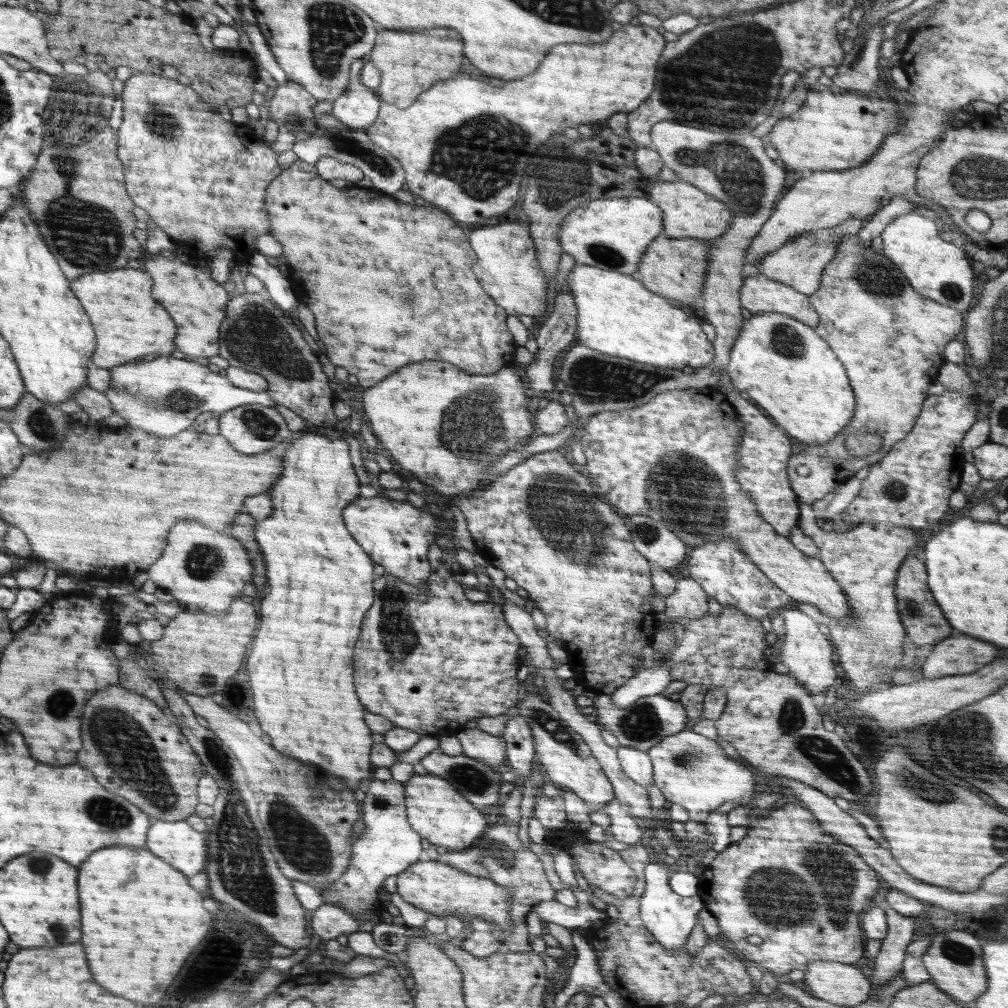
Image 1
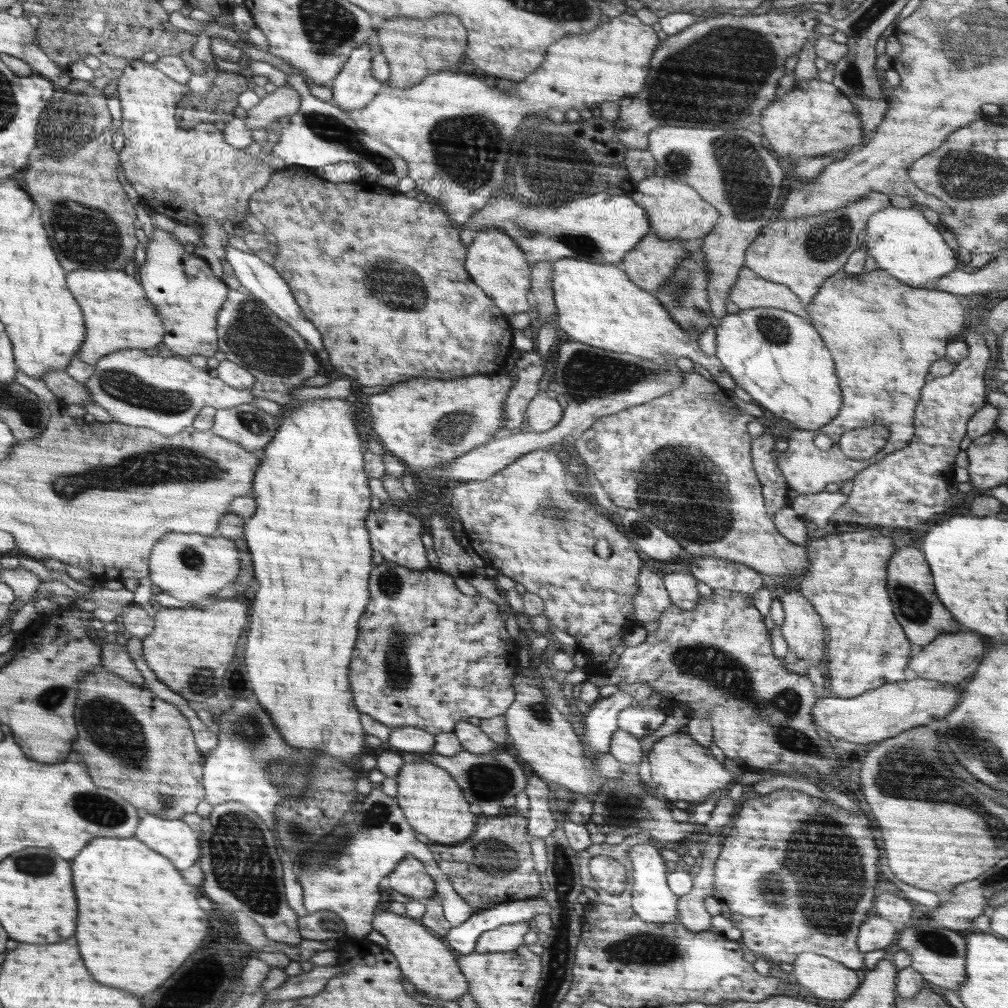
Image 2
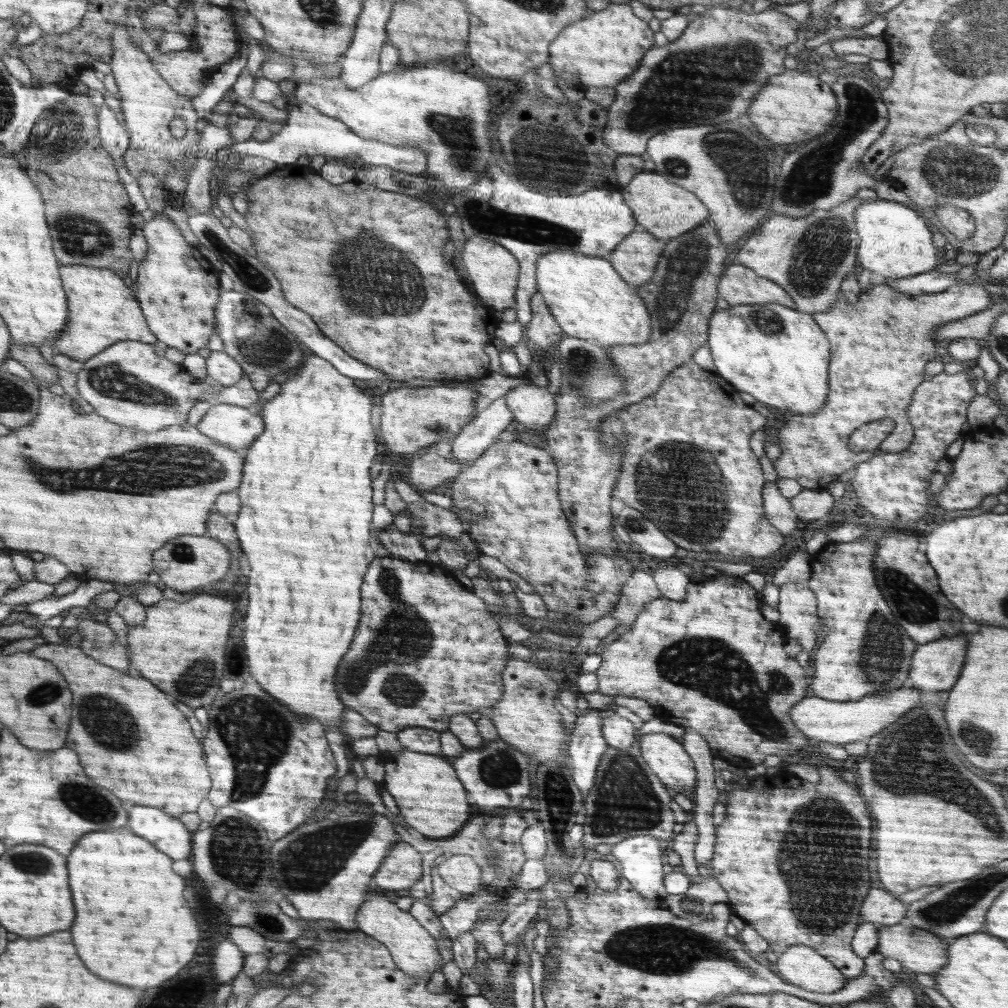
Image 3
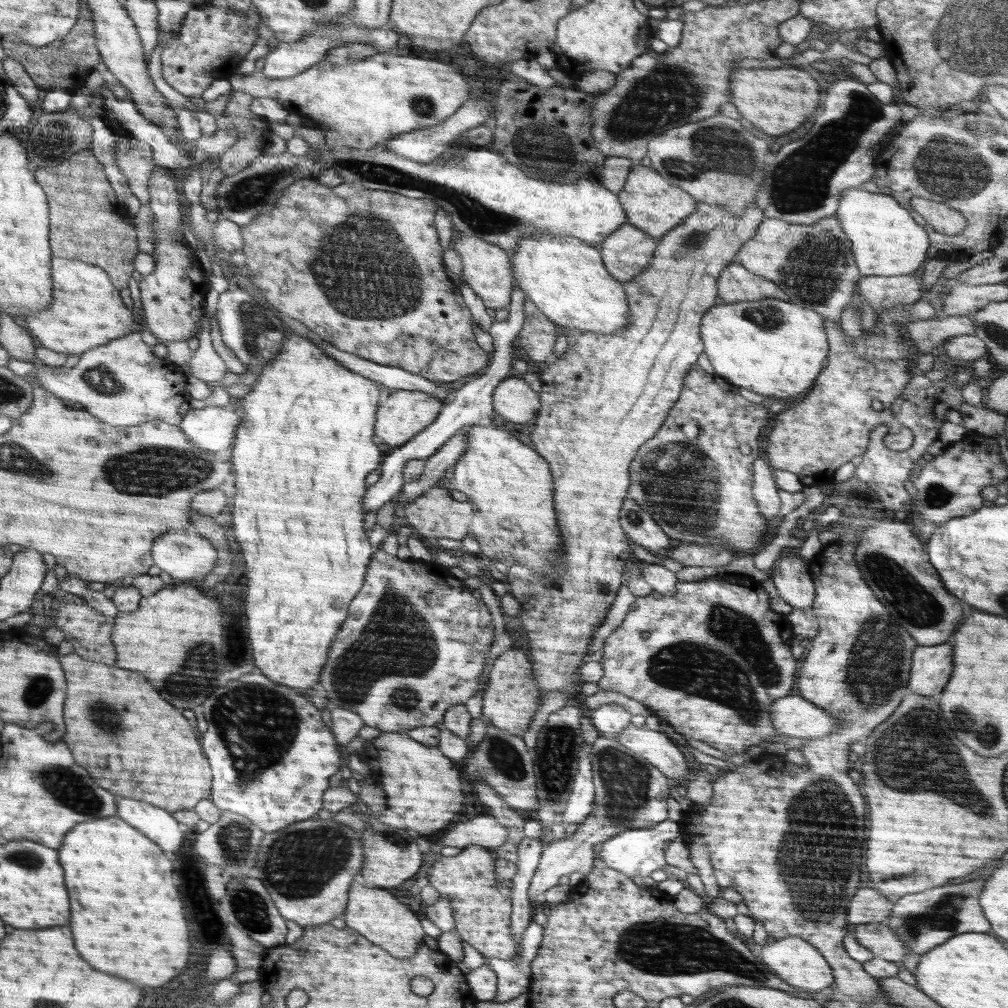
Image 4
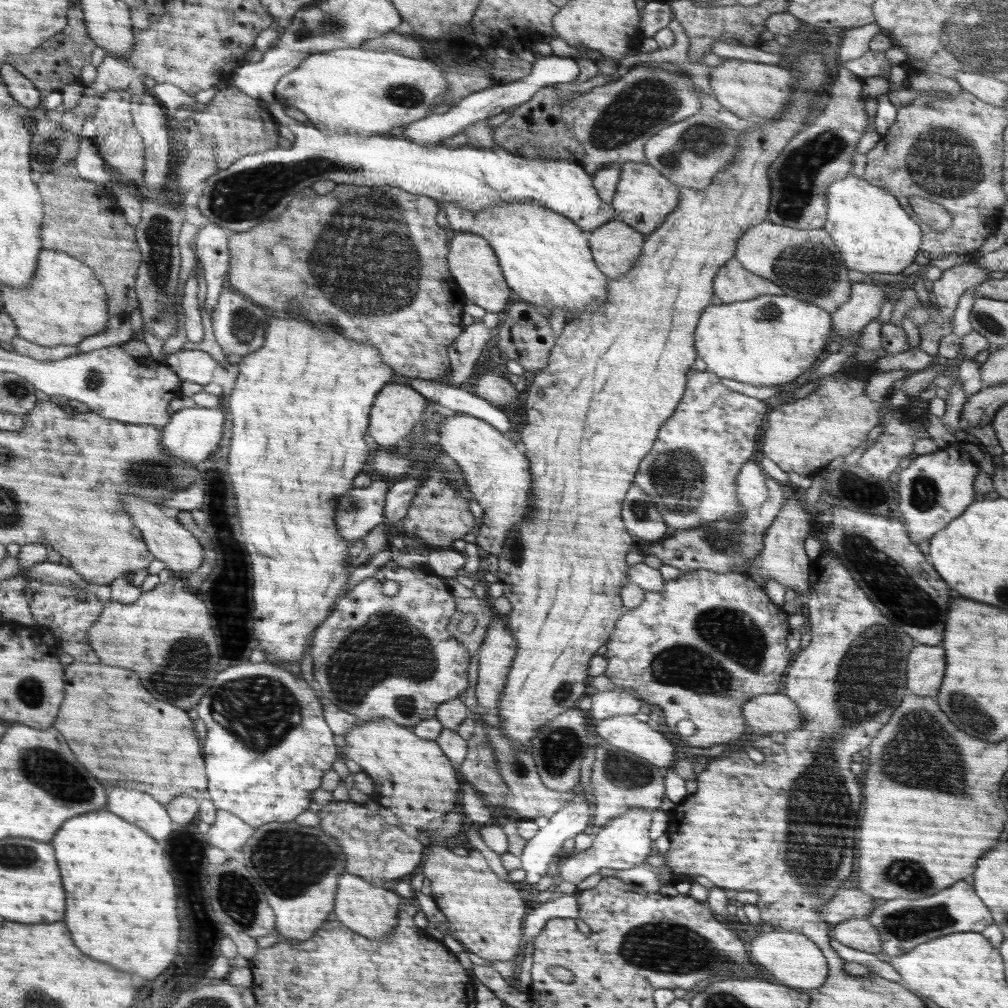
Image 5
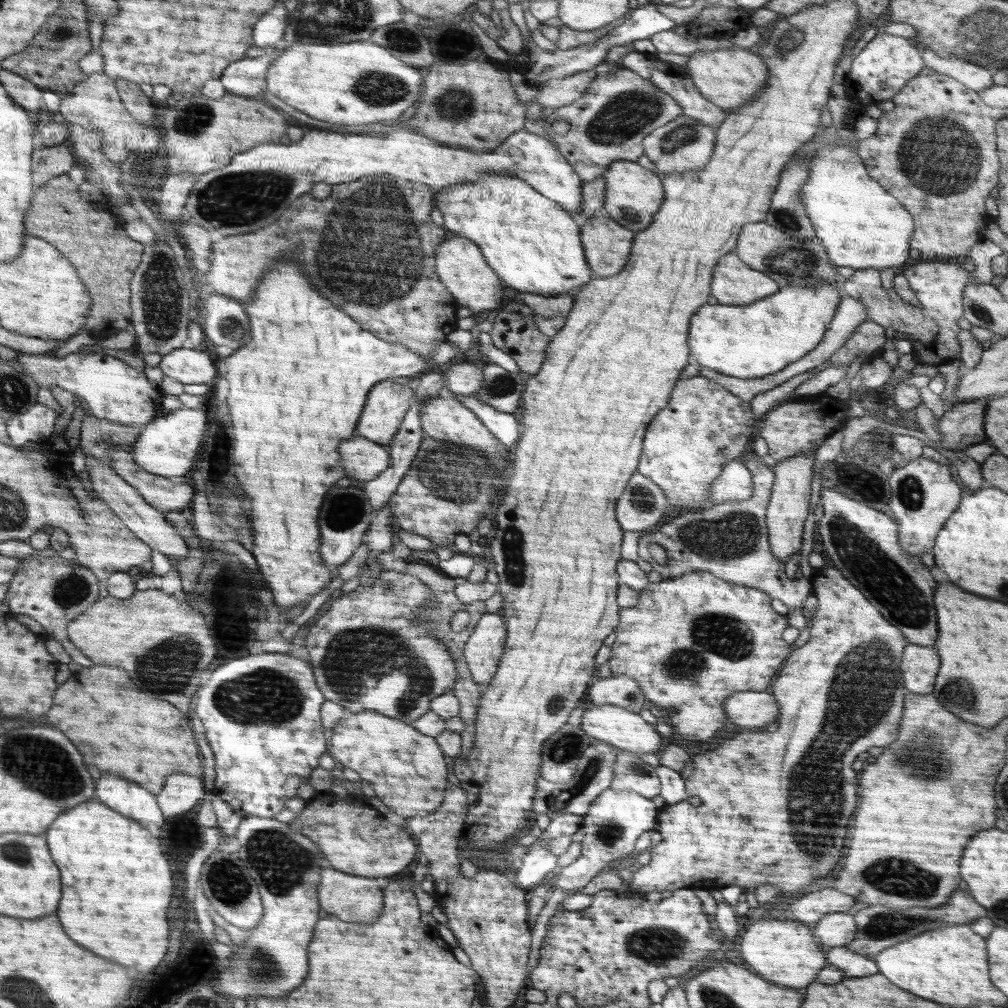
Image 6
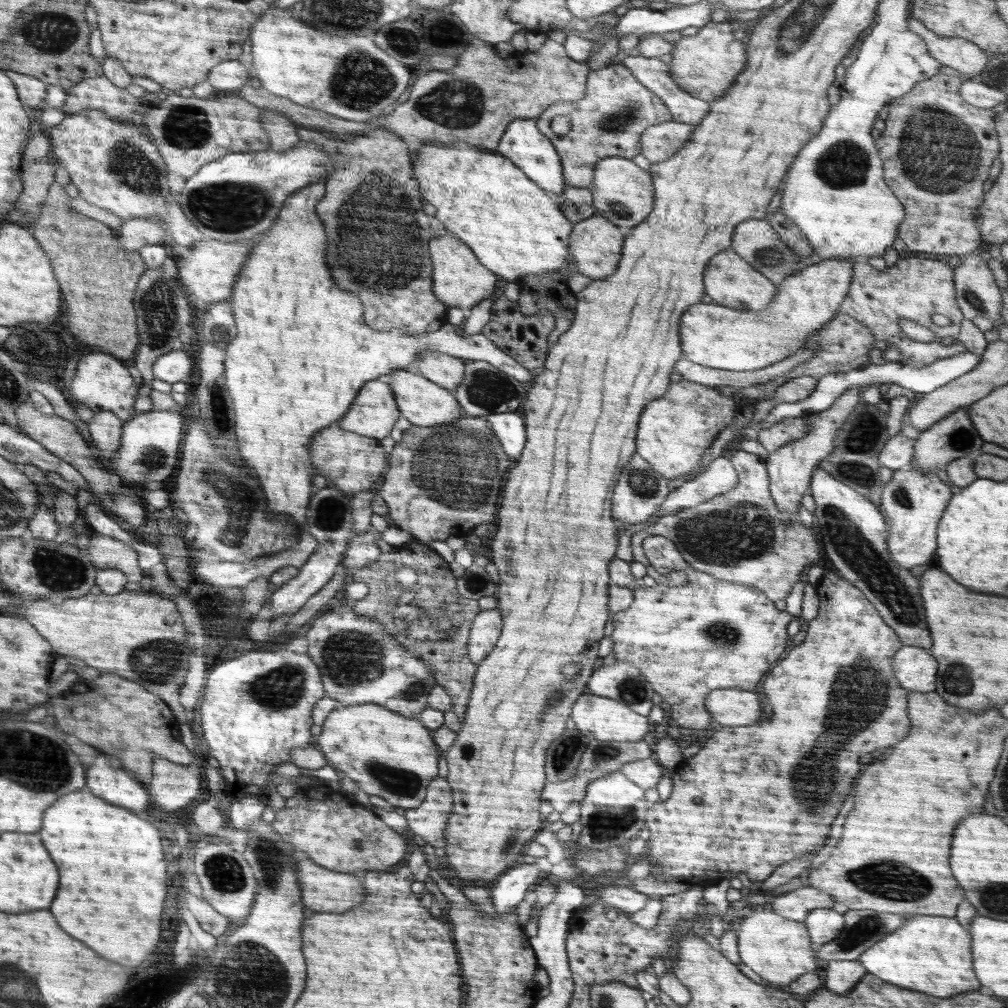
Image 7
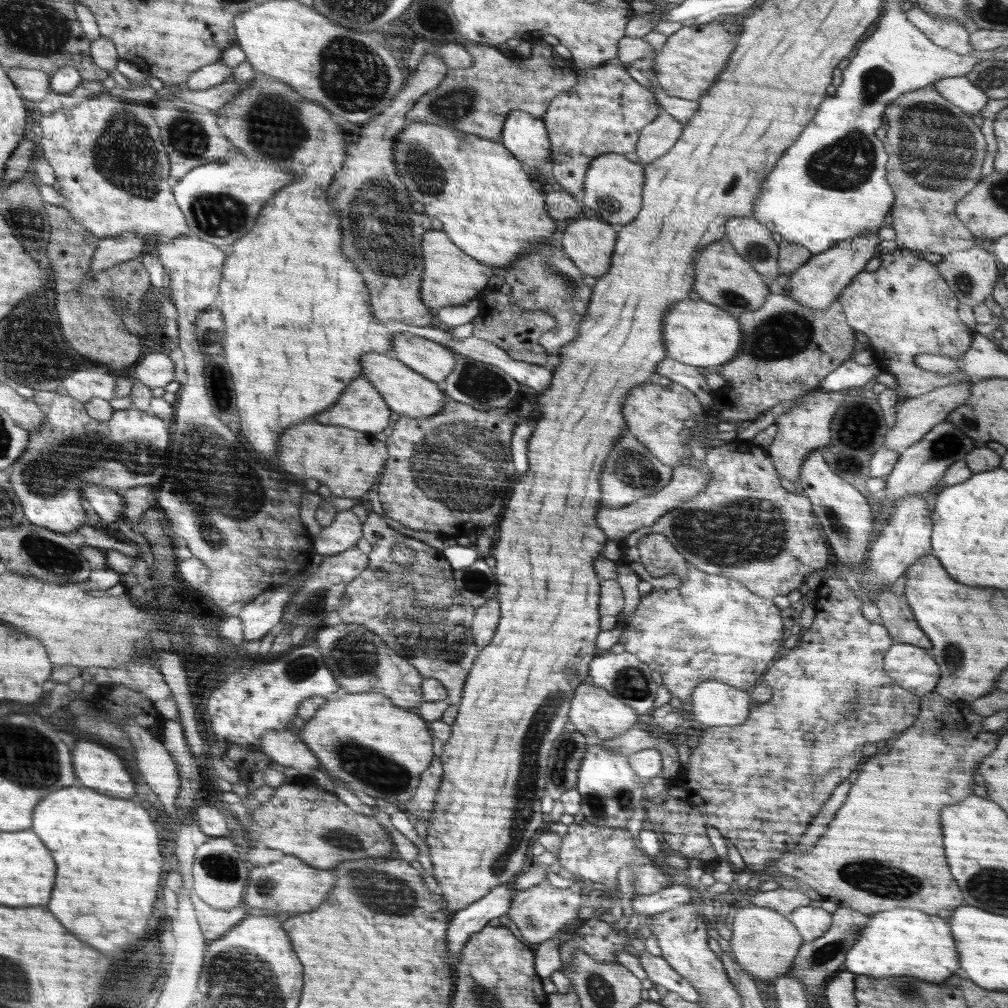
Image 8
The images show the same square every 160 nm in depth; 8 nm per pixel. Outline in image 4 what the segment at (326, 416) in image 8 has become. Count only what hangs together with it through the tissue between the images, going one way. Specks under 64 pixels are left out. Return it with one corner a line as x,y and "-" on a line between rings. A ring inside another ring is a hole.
405,389
388,391
377,414
377,435
380,442
384,442
392,448
406,444
437,419
443,406
445,406
445,402
426,392

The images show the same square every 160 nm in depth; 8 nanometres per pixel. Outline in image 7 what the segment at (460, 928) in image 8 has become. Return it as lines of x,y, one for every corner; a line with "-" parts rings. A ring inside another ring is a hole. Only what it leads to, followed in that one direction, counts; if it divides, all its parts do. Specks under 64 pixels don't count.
538,857
534,864
523,862
506,872
491,888
490,895
496,912
514,909
524,900
524,894
548,876
552,868
546,857

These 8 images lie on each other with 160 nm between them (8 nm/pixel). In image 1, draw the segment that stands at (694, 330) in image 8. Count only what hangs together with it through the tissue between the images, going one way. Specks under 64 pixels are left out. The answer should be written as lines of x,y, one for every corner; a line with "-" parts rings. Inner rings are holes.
778,312
752,315
749,320
744,320
740,331
731,350
731,362
726,368
732,386
740,393
748,394
751,402
764,408
779,427
805,446
820,446
836,438
852,420
856,402
842,362
828,348
826,340
810,326

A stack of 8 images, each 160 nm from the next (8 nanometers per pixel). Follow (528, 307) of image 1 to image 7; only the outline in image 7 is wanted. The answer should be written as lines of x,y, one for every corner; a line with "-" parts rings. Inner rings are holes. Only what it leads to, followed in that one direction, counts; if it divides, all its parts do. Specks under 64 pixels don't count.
447,233
444,236
434,238
434,244
430,244
430,252
434,252
433,264
433,291
438,300
444,301
448,308
472,308
482,300
492,298
494,286
496,286
496,273
486,269
473,249
458,237

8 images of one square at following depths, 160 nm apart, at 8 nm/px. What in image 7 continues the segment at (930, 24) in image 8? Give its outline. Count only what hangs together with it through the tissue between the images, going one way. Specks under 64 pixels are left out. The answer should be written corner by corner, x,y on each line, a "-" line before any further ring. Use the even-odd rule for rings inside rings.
912,17
907,20
907,27
924,39
928,53
940,64
950,66
971,79
982,74
989,56
977,44
957,36
938,36
928,30
922,21

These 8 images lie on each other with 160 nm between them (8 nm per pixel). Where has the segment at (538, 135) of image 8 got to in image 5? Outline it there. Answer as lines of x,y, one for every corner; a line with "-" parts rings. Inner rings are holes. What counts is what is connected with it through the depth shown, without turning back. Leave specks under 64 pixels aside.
280,102
269,106
269,114
274,122
289,128
295,138
290,147
272,148
256,154
247,154
239,158
228,168
217,170
209,176
205,183
202,195
199,198
198,208
210,222
217,224
234,233
246,232
258,224
258,220
272,220
282,211
288,210
289,202
298,190
312,187
319,180
330,179
336,184
355,184
358,186
378,187
383,184
396,186
414,194
429,196
439,203
453,202
462,208
467,208
470,214
477,214
479,210
487,210
489,206
503,202
523,202
523,200
537,200
542,206
562,214
574,221
574,224
586,231
592,231
615,218
615,208
610,202
605,203
602,196
594,188
593,177
574,162
567,160
526,160
512,158
512,154
496,148
496,150
478,150
472,146
452,148
446,145
420,146
405,136
370,136
370,138
356,138
356,136
338,136
324,134
310,126
296,122
296,119
286,115

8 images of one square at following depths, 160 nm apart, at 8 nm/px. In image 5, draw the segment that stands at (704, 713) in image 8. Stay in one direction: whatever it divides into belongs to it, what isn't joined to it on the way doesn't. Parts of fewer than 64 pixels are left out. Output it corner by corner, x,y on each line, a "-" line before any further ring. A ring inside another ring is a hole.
782,691
751,698
743,707
746,724
758,734
790,733
804,719
797,704

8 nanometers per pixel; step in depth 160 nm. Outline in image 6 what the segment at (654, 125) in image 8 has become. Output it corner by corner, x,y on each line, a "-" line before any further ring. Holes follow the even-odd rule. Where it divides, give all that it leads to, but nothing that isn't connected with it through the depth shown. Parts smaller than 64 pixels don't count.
684,114
672,123
665,124
656,131
652,131
644,140
644,153
658,168
658,174
672,174
672,172
688,172
688,170
702,170
714,150
714,140
716,140
716,130
710,126
702,124

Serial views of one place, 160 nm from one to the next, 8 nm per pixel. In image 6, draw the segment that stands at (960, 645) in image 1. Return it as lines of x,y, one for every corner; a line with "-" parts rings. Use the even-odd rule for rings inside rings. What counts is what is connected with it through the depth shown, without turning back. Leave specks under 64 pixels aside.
907,644
901,658
904,688
914,694
930,694
938,668
940,658
934,648
918,648
916,644

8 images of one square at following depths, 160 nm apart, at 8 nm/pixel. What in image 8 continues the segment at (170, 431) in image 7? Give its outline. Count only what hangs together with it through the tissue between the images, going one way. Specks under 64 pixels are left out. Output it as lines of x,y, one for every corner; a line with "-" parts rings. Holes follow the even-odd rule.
38,391
32,397
44,412
45,420
37,430
29,431
29,443
21,457
4,470
10,472
12,484
22,496
26,520
54,532
70,533
88,518
80,506
81,488
93,484
100,488
127,489
135,486
156,485
166,474
168,464
168,428
158,416
140,409
127,408
113,412
110,420
102,422
90,416
85,405
70,396
61,396
54,391

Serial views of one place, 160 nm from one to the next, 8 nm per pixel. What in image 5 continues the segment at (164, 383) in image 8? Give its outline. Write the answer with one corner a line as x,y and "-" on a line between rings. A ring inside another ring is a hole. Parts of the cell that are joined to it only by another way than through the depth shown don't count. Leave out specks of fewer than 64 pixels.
197,349
176,351
168,355
164,362
168,363
183,381
189,380
201,385
210,383
217,365
208,352

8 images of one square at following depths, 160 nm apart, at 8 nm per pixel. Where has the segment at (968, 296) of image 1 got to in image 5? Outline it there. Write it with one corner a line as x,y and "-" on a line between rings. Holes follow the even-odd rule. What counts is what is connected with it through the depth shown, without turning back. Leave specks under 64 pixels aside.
851,172
846,178
833,182
827,190
827,221
823,226
834,239
842,254
846,268
865,274
887,273
902,274
902,271
914,263
920,250
922,231
919,224
908,216
895,196
882,187
870,184

